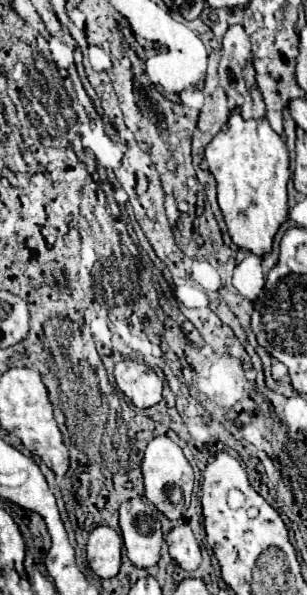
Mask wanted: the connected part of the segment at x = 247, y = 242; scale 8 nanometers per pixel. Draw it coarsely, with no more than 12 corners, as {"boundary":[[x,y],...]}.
{"boundary":[[229,114],[205,148],[239,248],[265,256],[287,220],[289,148]]}

